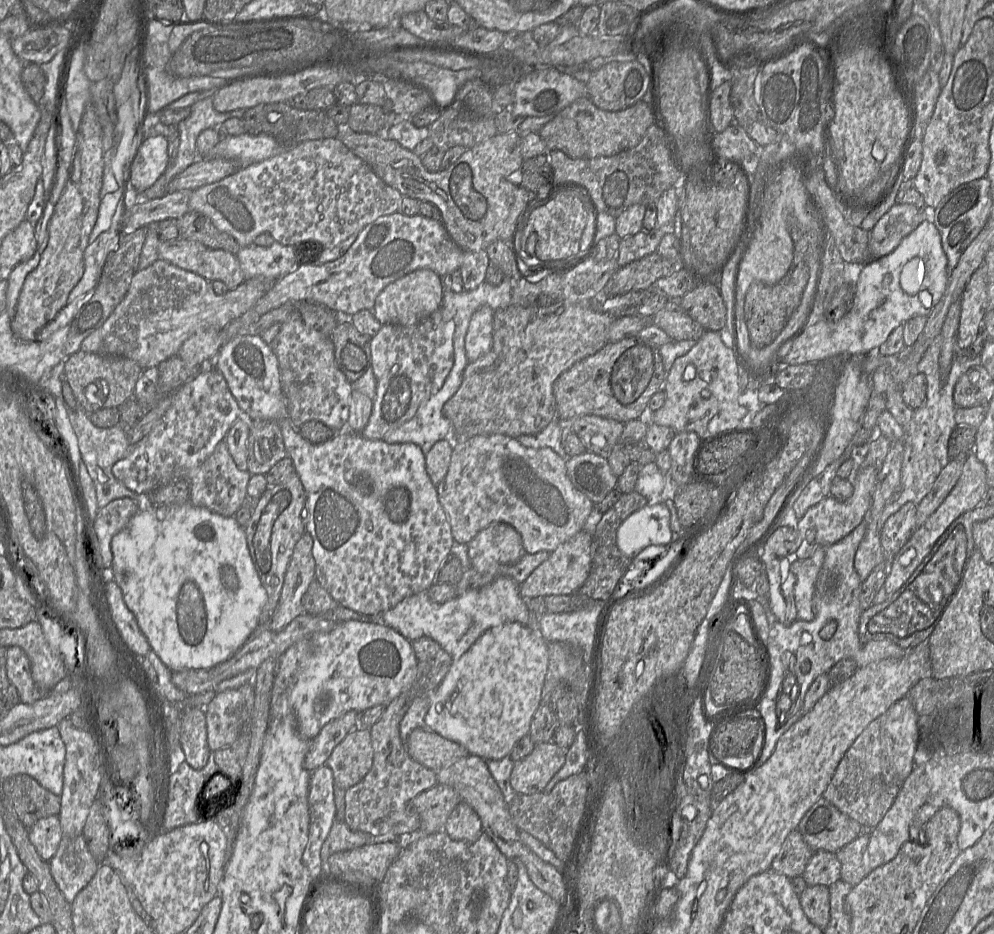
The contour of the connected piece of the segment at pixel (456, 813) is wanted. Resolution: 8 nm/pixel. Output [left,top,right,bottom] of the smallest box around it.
[444,801,483,842]

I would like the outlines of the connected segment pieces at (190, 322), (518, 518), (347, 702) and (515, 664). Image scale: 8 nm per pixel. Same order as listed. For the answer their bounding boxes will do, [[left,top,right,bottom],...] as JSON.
[[81,259,273,370],[436,434,594,554],[278,620,418,740],[424,622,548,760]]

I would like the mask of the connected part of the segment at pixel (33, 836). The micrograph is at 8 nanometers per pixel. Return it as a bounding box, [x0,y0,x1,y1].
[28,815,63,861]

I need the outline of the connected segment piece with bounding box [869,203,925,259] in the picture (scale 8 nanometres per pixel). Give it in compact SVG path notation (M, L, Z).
M894 204L870 231L870 259L892 253L924 220L923 209L912 204Z

